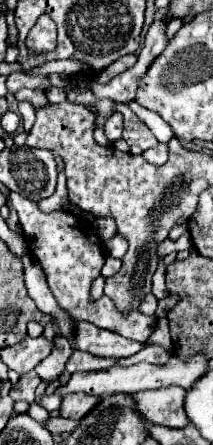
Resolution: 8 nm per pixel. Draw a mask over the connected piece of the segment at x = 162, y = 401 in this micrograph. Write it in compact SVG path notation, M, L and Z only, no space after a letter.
M172 385L154 391L138 391L132 397L146 421L180 429L188 425L188 417L184 413L184 393L184 389Z

